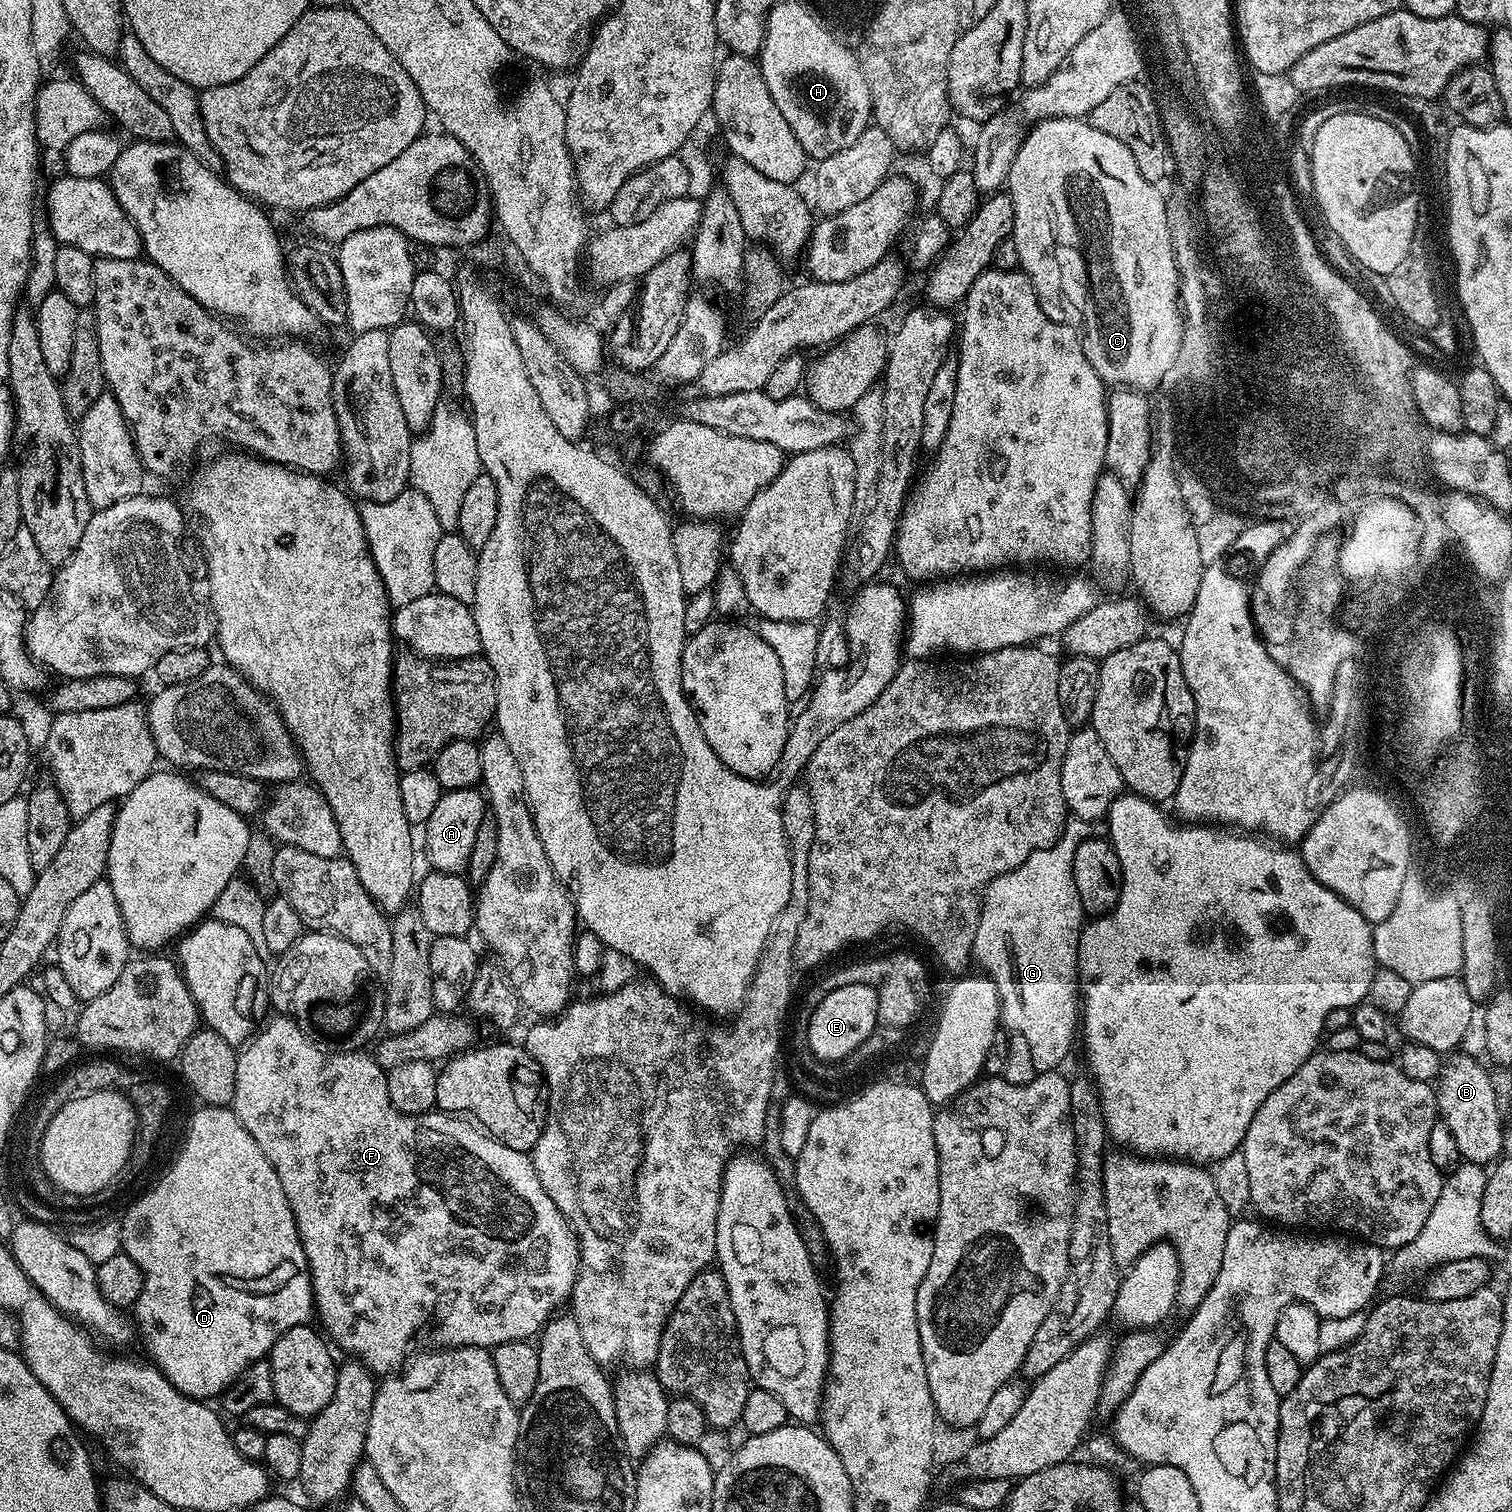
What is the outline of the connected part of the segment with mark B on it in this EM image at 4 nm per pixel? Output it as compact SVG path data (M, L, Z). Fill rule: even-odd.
M1456 1054L1447 1061L1438 1080L1438 1112L1442 1122L1450 1126L1461 1157L1469 1164L1488 1166L1505 1151L1502 1114L1490 1086L1489 1069L1483 1068L1472 1056Z

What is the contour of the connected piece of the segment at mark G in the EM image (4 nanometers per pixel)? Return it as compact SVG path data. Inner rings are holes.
M1069 819L1057 844L1030 854L1022 866L994 878L984 892L984 905L974 934L972 955L998 990L1003 1027L1027 1039L1037 1073L1059 1069L1072 1048L1072 1039L1078 1036L1078 946L1086 913L1074 886L1072 863L1074 850L1086 839L1084 828L1085 821Z

